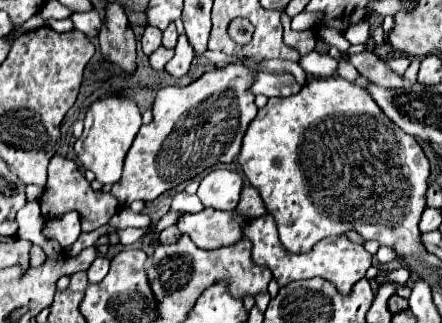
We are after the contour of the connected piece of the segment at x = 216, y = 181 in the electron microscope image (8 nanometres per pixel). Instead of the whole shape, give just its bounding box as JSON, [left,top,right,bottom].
[196,167,242,211]

